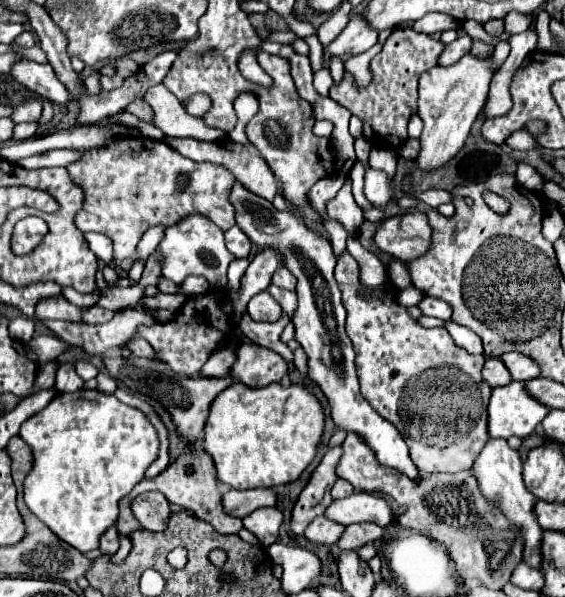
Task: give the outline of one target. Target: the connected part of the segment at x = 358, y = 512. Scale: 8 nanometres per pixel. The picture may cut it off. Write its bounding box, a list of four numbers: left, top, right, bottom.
[324,490,394,528]

